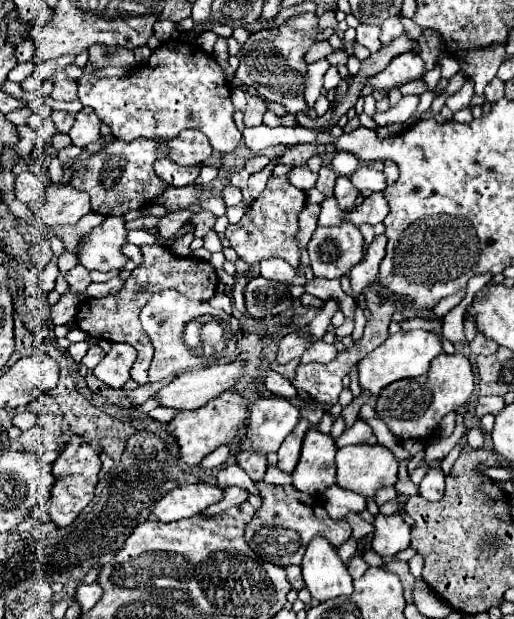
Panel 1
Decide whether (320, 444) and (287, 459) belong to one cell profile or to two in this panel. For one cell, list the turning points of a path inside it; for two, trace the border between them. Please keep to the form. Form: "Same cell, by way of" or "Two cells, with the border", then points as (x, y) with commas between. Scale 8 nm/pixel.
Two cells, with the border (291, 474), (294, 467), (298, 464), (305, 434), (309, 431), (309, 428), (313, 427)

